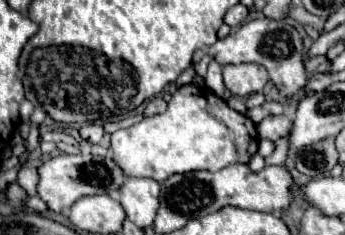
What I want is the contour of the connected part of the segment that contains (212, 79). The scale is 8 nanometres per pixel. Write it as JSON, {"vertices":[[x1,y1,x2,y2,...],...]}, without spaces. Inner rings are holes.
{"vertices":[[215,60,209,62,209,70,207,70,207,74,205,74,205,84,207,84,207,88,209,88,213,94,223,96,225,86,223,86,223,78,221,78,221,66,219,66]]}

